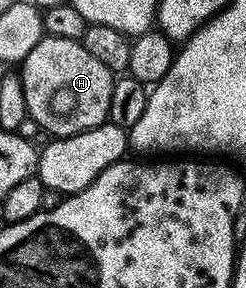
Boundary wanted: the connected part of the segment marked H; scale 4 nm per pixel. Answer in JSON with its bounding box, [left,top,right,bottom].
[18,34,114,137]

